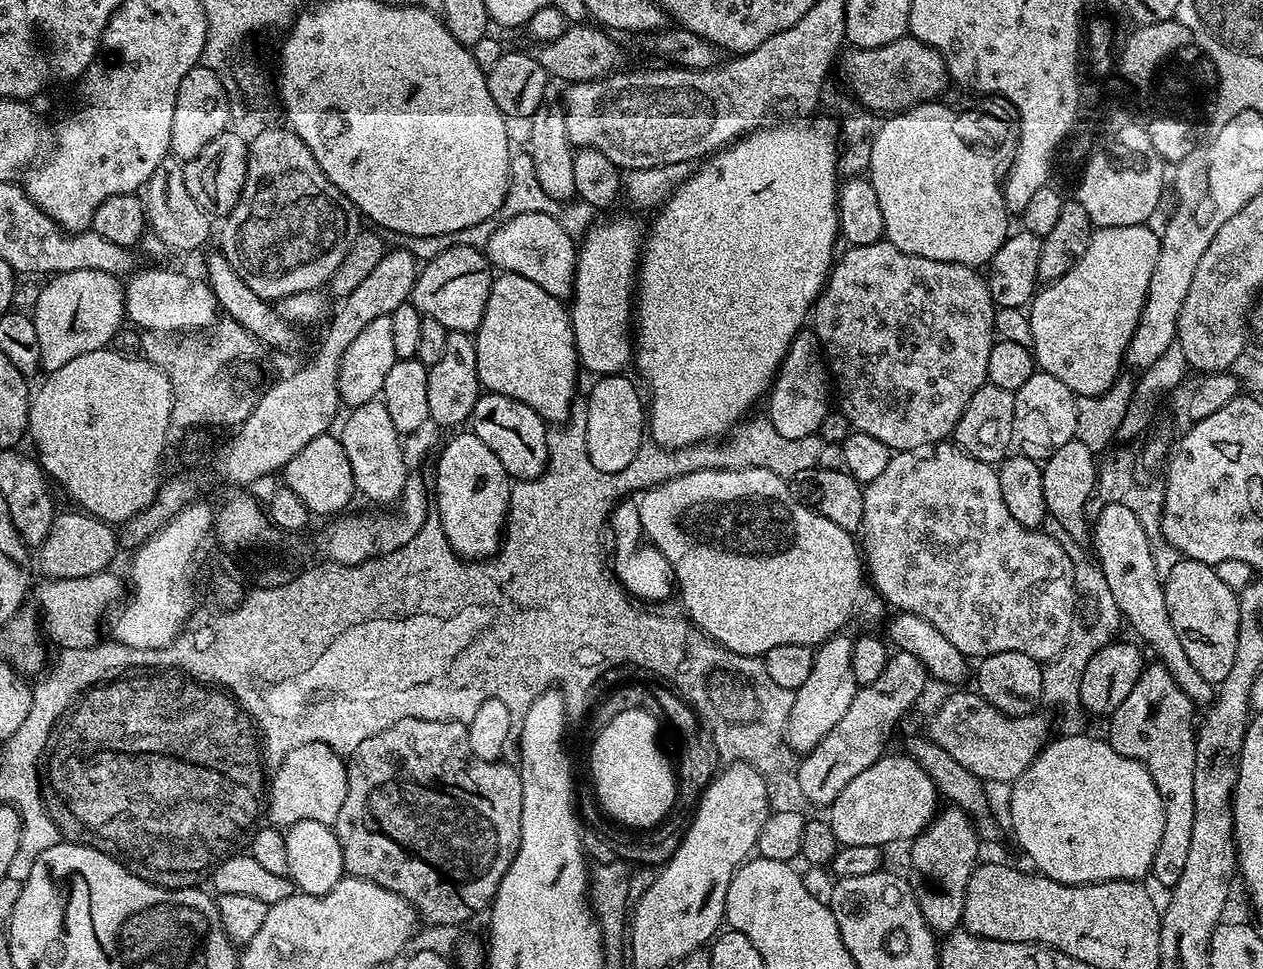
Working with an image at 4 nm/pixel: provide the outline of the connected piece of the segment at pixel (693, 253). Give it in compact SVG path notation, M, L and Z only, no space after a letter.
M816 120L816 121L814 121L814 122L813 122L813 124L800 124L800 123L804 123L804 122L780 122L780 123L784 123L784 124L776 124L776 125L774 125L774 126L773 126L773 128L768 128L768 127L769 127L769 126L761 126L761 127L759 127L759 128L757 128L757 129L755 129L755 130L753 130L753 131L751 131L751 132L749 132L749 133L747 133L747 134L744 134L744 135L742 135L742 136L740 136L740 137L739 137L739 138L737 138L737 139L735 139L735 140L733 140L733 141L732 141L732 143L731 143L731 144L729 144L729 145L727 145L727 146L725 146L725 147L723 147L723 148L721 148L721 149L719 149L719 150L717 150L717 151L715 151L715 152L713 152L713 153L712 153L712 155L711 155L711 156L709 156L709 157L707 157L707 159L705 159L705 160L704 160L704 161L703 161L703 163L701 163L701 164L700 164L700 165L699 165L699 167L700 167L700 166L701 166L701 168L699 168L699 167L697 167L697 168L696 168L696 169L695 169L695 171L693 171L693 173L692 173L692 176L691 176L691 177L690 177L690 178L686 178L686 179L685 179L685 180L683 180L683 182L681 182L681 184L680 184L680 185L679 185L679 186L677 186L677 188L676 188L676 189L674 189L674 191L672 191L672 195L671 195L671 196L669 196L669 197L667 197L667 199L665 199L665 200L664 200L664 201L663 201L663 204L662 204L662 207L661 207L661 208L660 208L660 209L659 209L659 211L657 211L657 212L656 212L656 213L655 213L655 215L656 215L656 214L657 214L657 216L656 216L656 221L654 221L654 222L653 222L653 224L652 224L652 233L650 233L650 234L649 234L649 236L648 236L648 233L647 233L647 236L646 236L646 239L645 239L645 240L644 240L644 241L643 241L643 244L642 244L642 251L641 251L641 254L640 254L640 263L639 263L639 265L638 265L638 279L637 279L637 281L636 281L636 287L635 287L635 289L634 289L634 368L637 368L637 370L638 370L638 371L640 371L640 376L641 376L641 377L640 377L640 376L639 376L639 379L640 379L640 380L641 380L641 381L643 381L643 380L642 380L642 379L644 379L644 380L645 380L645 382L646 382L646 383L648 383L648 388L649 388L649 390L650 390L650 391L652 391L652 400L651 400L651 396L650 396L650 419L649 419L649 420L648 420L648 421L647 421L647 424L646 424L646 428L647 428L647 431L648 431L648 432L649 432L649 433L650 433L650 440L651 440L651 443L653 443L653 444L659 444L659 445L660 445L660 447L661 447L661 448L670 448L670 449L673 449L673 448L685 448L685 447L686 447L686 446L690 446L690 445L691 445L691 444L702 444L702 443L705 443L705 442L716 442L716 441L719 441L719 440L720 440L720 439L721 439L721 438L724 438L724 437L727 437L727 436L728 436L728 435L729 435L729 433L731 433L731 432L732 432L732 431L733 431L733 429L735 429L735 427L736 427L736 425L737 425L737 424L739 424L739 423L741 423L741 421L743 421L743 420L744 420L744 419L745 419L745 417L747 417L747 416L748 416L748 415L749 415L749 413L751 413L751 412L752 412L752 411L753 411L753 409L752 409L752 410L751 410L751 408L752 408L752 407L754 407L754 406L755 406L755 404L756 404L756 403L758 403L758 402L759 402L759 400L760 400L760 403L761 403L761 401L763 401L763 400L764 400L764 399L765 399L765 396L766 396L766 393L767 393L767 392L768 392L768 391L769 391L769 389L771 389L771 387L772 387L772 381L773 381L773 380L775 380L775 378L776 378L776 371L778 371L778 369L779 369L779 368L780 368L780 364L781 364L781 363L782 363L782 361L784 361L784 359L785 359L785 358L786 358L786 354L787 354L787 353L788 353L788 351L789 351L789 350L790 350L790 342L791 342L791 341L792 341L792 339L793 339L793 338L794 338L794 337L795 337L795 336L797 336L797 335L798 335L798 333L799 333L799 332L801 332L801 330L802 330L802 329L803 329L803 328L804 328L804 327L805 327L805 324L806 324L806 321L807 321L807 320L808 320L808 319L809 319L809 316L810 316L810 313L811 313L811 312L812 312L812 311L813 311L813 308L814 308L814 305L815 305L815 303L816 303L816 299L818 299L818 297L820 297L820 292L821 292L821 291L822 291L822 289L824 289L824 283L826 283L826 282L827 282L827 280L828 280L828 274L829 274L829 272L831 272L831 270L832 270L832 265L833 265L833 263L834 263L834 257L835 257L835 256L836 256L836 255L837 255L837 252L838 252L838 247L837 247L837 248L836 248L836 240L837 240L837 244L838 244L838 237L839 237L839 236L840 236L840 223L839 223L839 222L838 222L838 210L837 210L837 209L836 209L836 194L837 194L837 191L838 191L838 179L837 179L837 180L836 180L836 176L837 176L837 177L838 177L838 130L837 130L837 127L836 127L836 126L835 126L835 125L834 125L834 124L833 124L833 123L832 123L832 125L831 125L831 124L830 124L830 123L829 123L829 122L828 122L828 121L826 121L826 120Z

